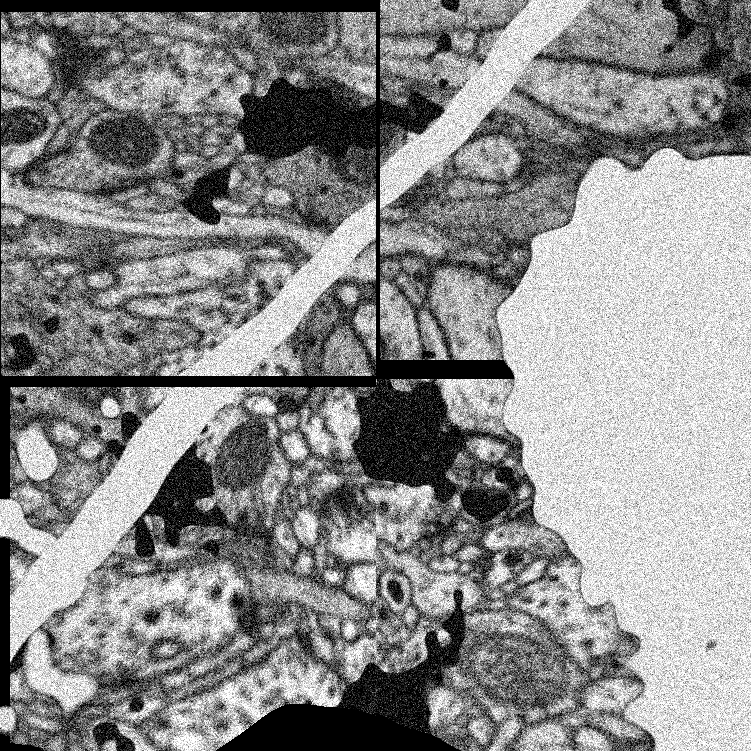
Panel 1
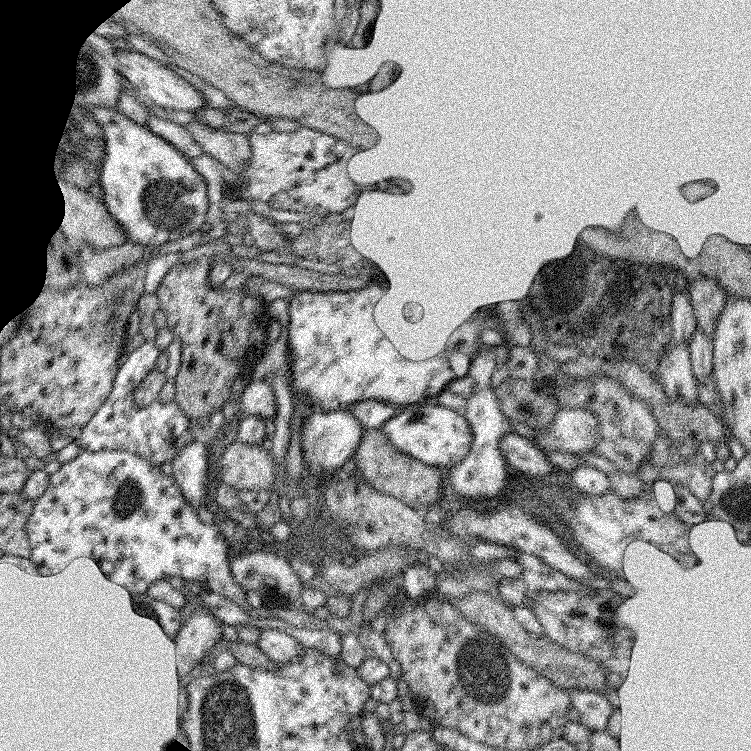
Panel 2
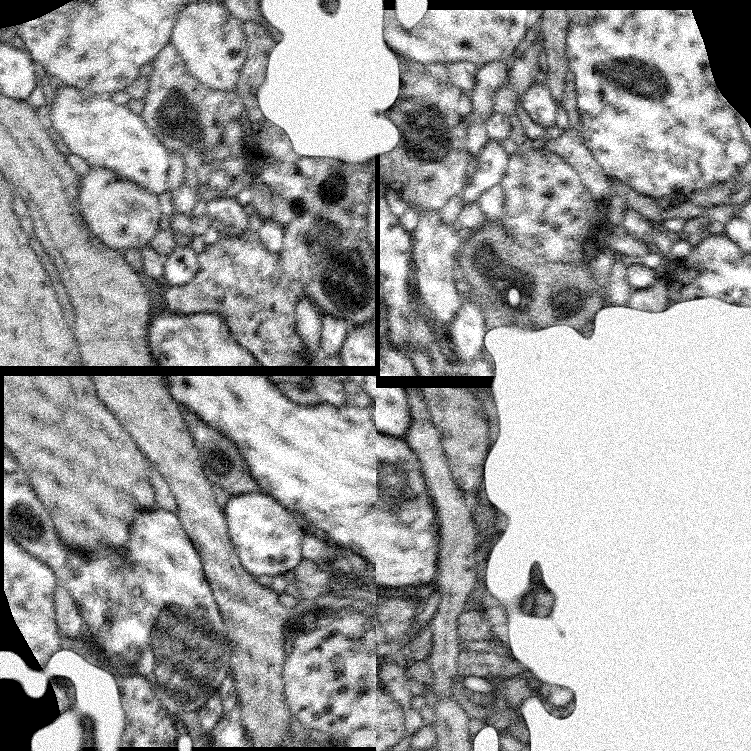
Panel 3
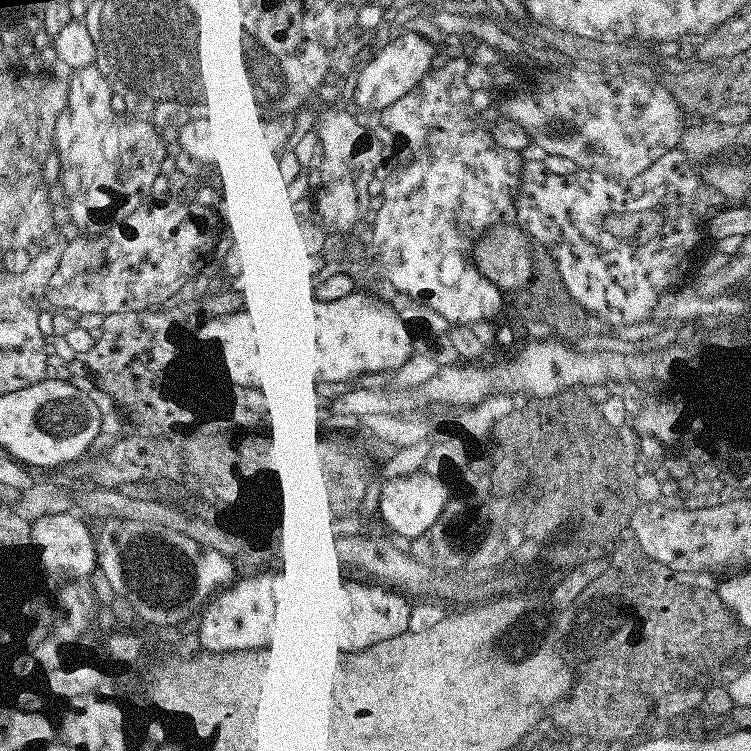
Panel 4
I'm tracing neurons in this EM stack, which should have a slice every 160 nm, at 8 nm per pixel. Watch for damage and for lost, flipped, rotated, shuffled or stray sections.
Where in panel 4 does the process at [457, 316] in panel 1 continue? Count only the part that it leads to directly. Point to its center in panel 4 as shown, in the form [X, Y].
[248, 350]

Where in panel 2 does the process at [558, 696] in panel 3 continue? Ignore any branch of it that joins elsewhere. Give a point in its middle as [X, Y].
[161, 435]

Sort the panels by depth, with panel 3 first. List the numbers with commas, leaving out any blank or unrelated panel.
3, 2, 1, 4

